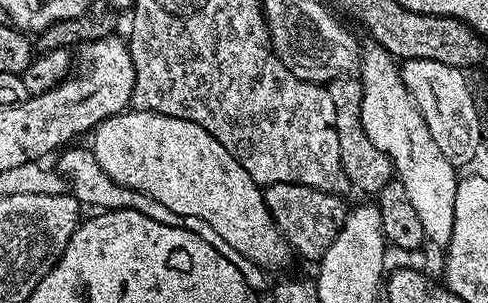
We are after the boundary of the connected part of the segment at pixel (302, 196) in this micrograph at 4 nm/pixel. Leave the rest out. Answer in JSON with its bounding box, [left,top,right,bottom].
[263,183,349,261]

